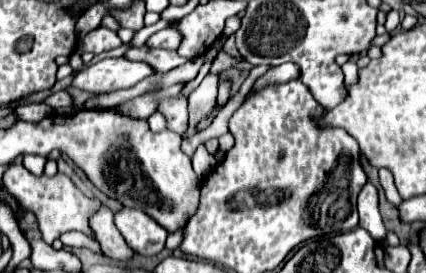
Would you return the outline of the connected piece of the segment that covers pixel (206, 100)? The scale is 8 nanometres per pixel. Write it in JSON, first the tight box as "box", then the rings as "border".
{"box":[187,74,219,136],"border":[[[207,74],[203,78],[203,82],[191,92],[187,136],[193,136],[195,134],[195,124],[213,110],[215,100],[217,100],[217,84],[219,84],[219,76],[217,74]]]}

